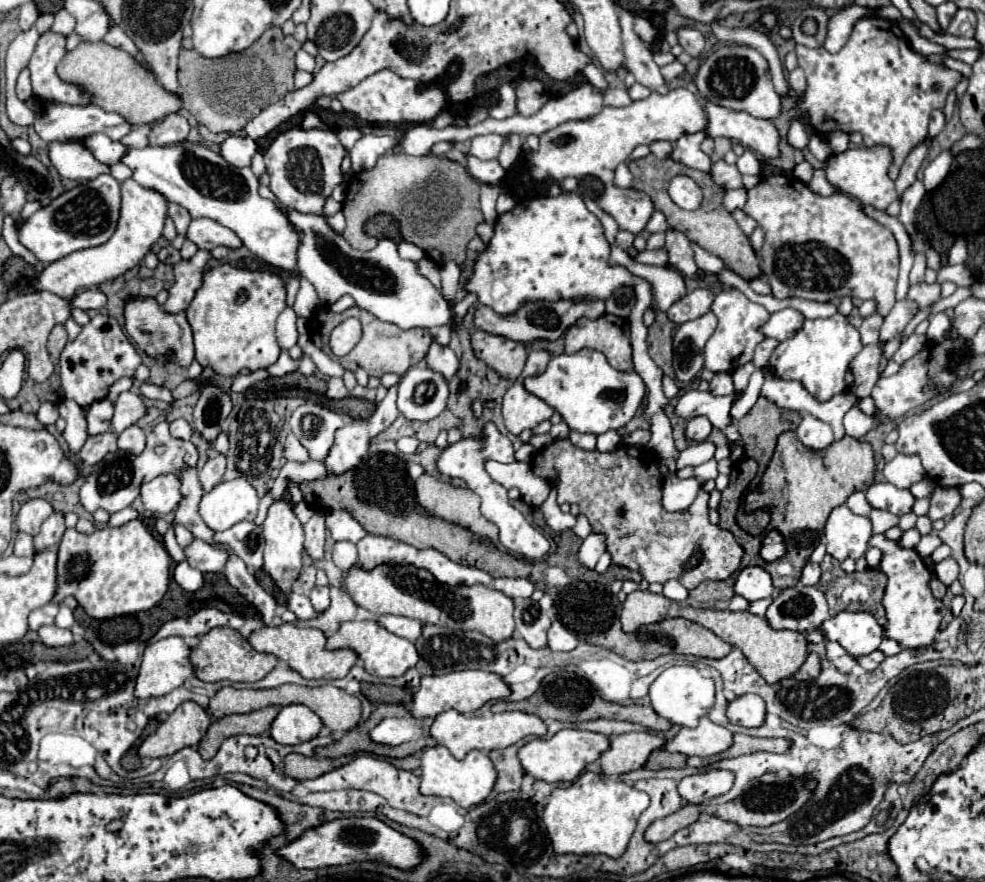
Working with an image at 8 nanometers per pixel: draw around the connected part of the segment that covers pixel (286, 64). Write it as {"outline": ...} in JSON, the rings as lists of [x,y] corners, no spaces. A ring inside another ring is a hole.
{"outline":[[[277,26],[267,30],[247,50],[215,60],[183,48],[179,54],[179,96],[183,100],[183,108],[211,132],[235,134],[243,130],[243,126],[257,116],[261,108],[279,102],[279,98],[285,98],[291,90],[295,90],[295,52],[299,48],[301,42],[297,42],[293,36],[285,36]]]}

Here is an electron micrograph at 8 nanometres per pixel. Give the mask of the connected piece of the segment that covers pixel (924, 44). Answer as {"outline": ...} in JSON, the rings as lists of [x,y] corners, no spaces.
{"outline":[[[907,20],[901,22],[901,28],[903,28],[903,34],[909,38],[911,46],[913,46],[919,54],[923,54],[923,56],[927,56],[927,54],[943,54],[943,56],[945,56],[947,48],[943,48],[943,46],[939,46],[939,44],[933,44],[933,42],[929,42],[929,40],[925,40],[923,36],[919,36],[919,32],[917,32]]]}

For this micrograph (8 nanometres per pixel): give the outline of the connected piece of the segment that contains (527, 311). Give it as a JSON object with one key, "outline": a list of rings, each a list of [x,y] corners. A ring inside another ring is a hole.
{"outline":[[[557,300],[557,302],[529,302],[525,306],[521,306],[517,312],[509,314],[509,316],[499,316],[497,312],[493,312],[491,308],[479,306],[475,310],[475,326],[479,330],[491,332],[491,334],[499,334],[499,336],[507,336],[515,342],[531,342],[537,338],[545,338],[545,340],[557,340],[561,334],[565,334],[565,330],[569,326],[573,326],[581,316],[587,318],[599,318],[605,314],[605,302],[601,300],[593,300],[593,302],[571,302],[571,300]]]}

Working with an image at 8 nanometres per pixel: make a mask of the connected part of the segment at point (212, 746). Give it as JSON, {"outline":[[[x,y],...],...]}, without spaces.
{"outline":[[[267,706],[263,710],[255,710],[249,714],[229,714],[215,720],[207,730],[207,736],[199,744],[199,754],[203,756],[203,760],[211,760],[217,754],[223,740],[227,740],[229,736],[267,734],[277,714],[279,706]]]}

